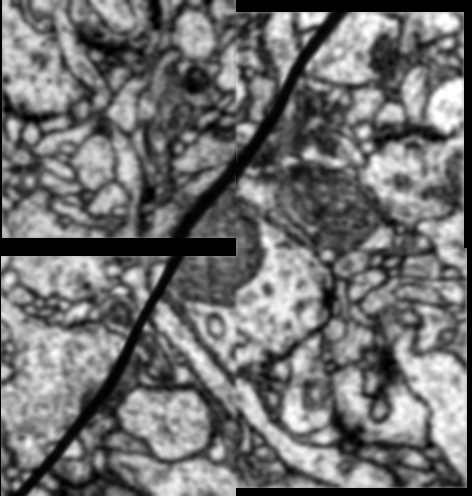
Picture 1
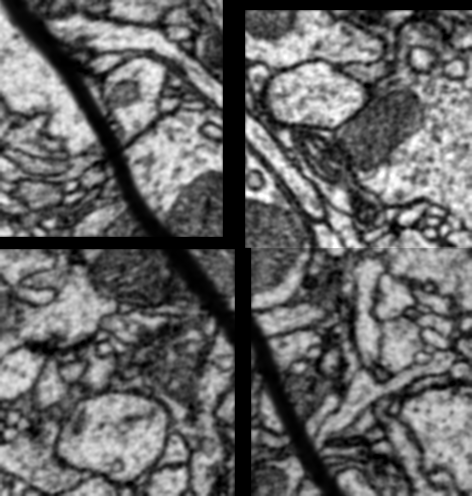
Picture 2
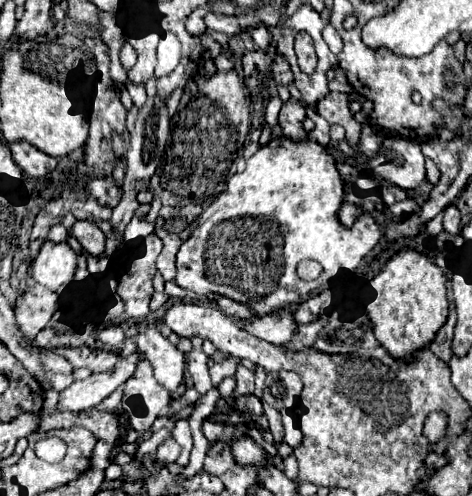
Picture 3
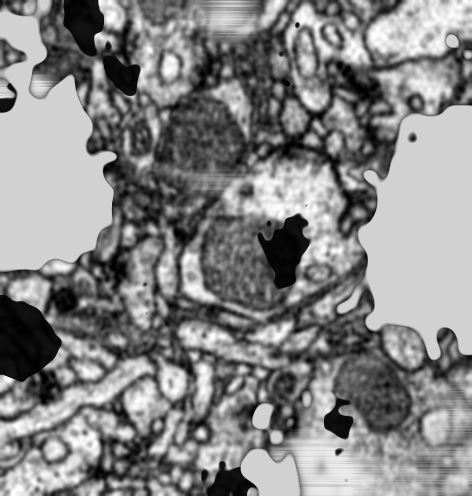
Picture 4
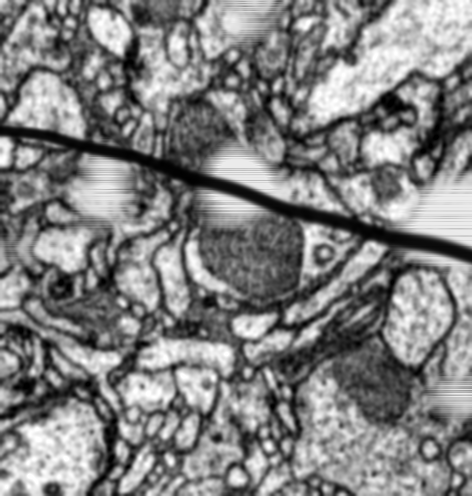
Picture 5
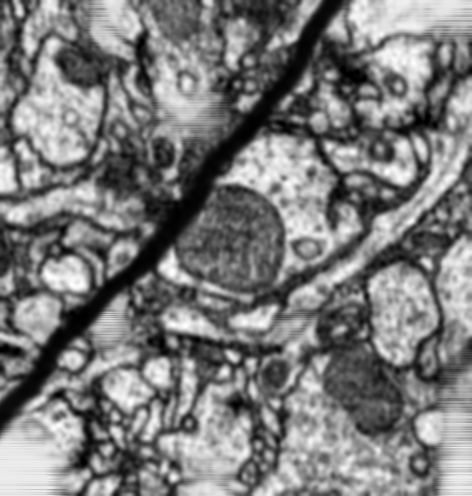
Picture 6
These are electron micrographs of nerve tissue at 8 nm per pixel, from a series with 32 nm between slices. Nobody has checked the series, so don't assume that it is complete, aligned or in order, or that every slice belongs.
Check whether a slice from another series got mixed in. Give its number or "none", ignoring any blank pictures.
none

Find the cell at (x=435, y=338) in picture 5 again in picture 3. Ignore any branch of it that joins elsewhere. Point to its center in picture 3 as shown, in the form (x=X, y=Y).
(x=408, y=299)

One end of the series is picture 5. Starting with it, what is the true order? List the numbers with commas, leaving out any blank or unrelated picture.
5, 2, 1, 6, 4, 3

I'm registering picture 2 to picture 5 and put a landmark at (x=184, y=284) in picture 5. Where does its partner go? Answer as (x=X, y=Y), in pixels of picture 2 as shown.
(x=293, y=307)

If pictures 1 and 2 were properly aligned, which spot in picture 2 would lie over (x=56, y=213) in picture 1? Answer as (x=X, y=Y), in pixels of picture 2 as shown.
(x=437, y=295)

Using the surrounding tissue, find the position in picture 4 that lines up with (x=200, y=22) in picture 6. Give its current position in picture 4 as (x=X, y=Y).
(x=185, y=2)

